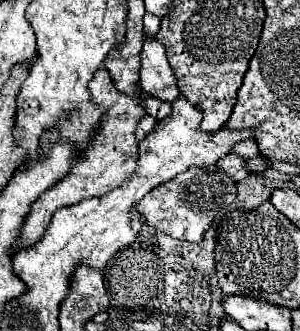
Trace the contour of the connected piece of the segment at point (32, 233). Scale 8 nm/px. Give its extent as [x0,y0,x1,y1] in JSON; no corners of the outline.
[16,68,146,248]

